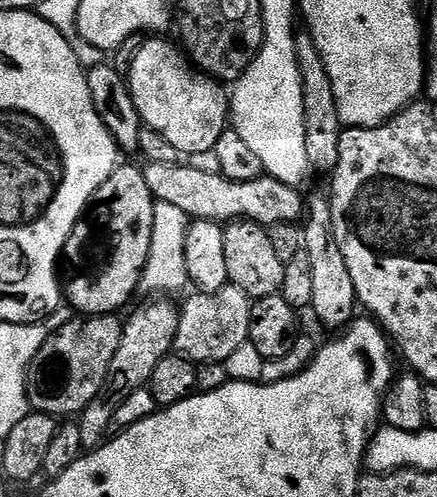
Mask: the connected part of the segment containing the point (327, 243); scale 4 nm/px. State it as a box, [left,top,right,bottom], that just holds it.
[303,194,358,332]

